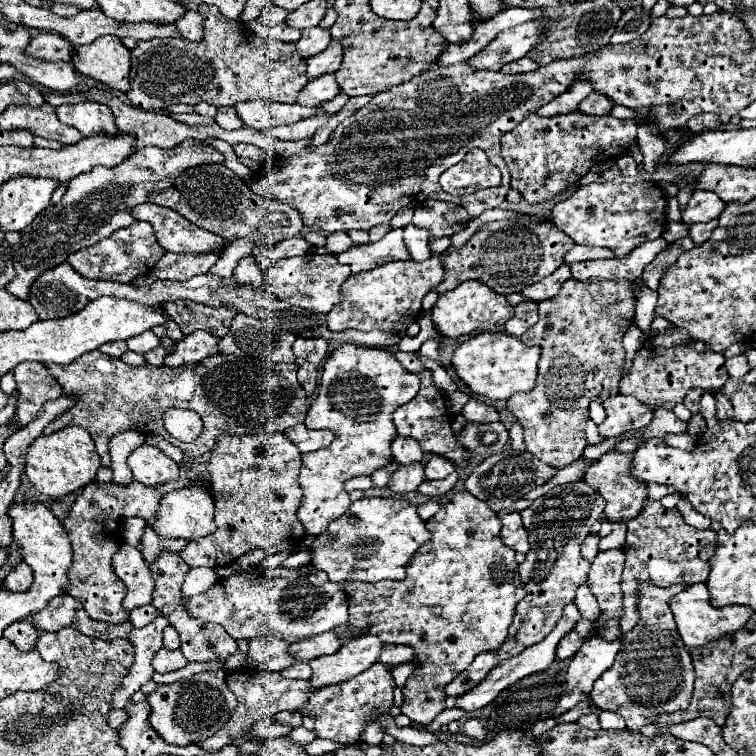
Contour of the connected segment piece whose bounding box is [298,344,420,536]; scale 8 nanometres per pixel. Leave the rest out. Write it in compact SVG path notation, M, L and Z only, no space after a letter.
M342 344L336 348L330 358L324 364L322 380L320 380L320 392L310 406L306 414L306 426L308 428L328 428L338 434L338 438L332 442L328 448L320 448L316 452L302 454L302 470L300 470L300 488L304 492L302 504L298 508L298 520L304 524L308 534L318 536L328 528L332 520L336 520L348 510L351 500L347 492L344 492L342 484L360 474L372 474L378 468L384 468L386 464L392 462L392 452L390 452L390 442L396 436L396 428L392 422L392 414L398 406L410 402L420 388L420 380L416 374L404 370L404 366L394 358L392 352L382 350L382 348L364 348L364 346L354 346L354 344Z

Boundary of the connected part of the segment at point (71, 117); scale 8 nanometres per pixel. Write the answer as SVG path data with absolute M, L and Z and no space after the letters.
M98 102L64 104L56 108L56 114L62 124L76 128L82 136L114 136L118 132L110 108Z

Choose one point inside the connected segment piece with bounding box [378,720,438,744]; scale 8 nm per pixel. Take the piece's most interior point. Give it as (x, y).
(411, 735)

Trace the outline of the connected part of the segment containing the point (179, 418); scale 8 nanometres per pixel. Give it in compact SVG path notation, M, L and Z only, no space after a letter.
M168 410L164 426L176 440L186 443L196 440L203 431L202 419L192 410Z

